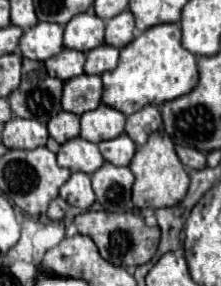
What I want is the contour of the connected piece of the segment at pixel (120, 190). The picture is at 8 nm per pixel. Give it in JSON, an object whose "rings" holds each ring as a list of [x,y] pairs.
{"rings":[[[104,163],[94,175],[92,175],[92,189],[96,193],[96,201],[106,211],[130,211],[134,175],[130,167],[118,167],[112,163]]]}

